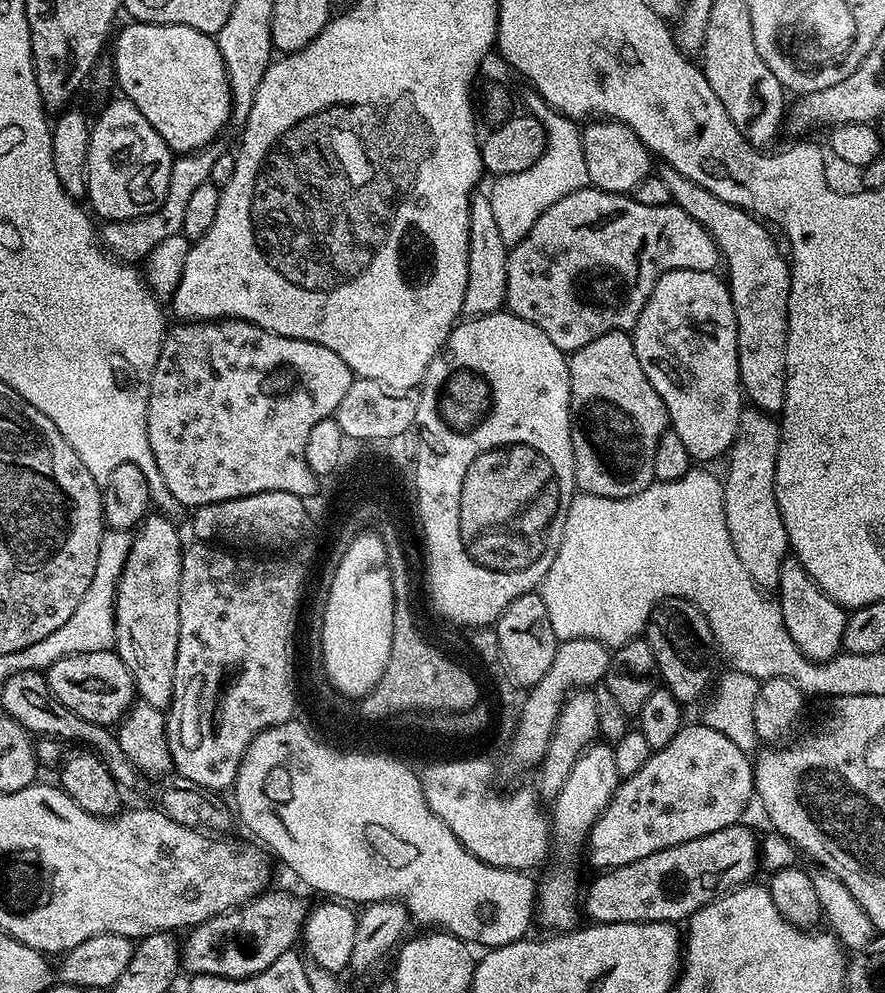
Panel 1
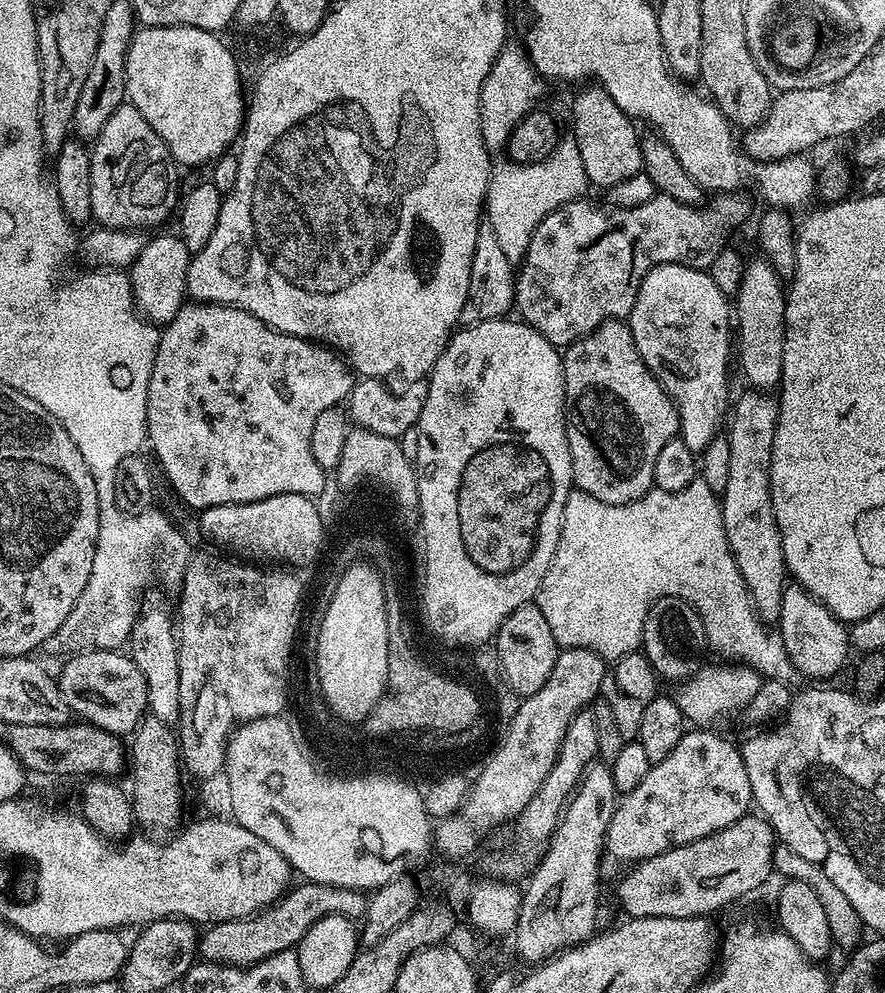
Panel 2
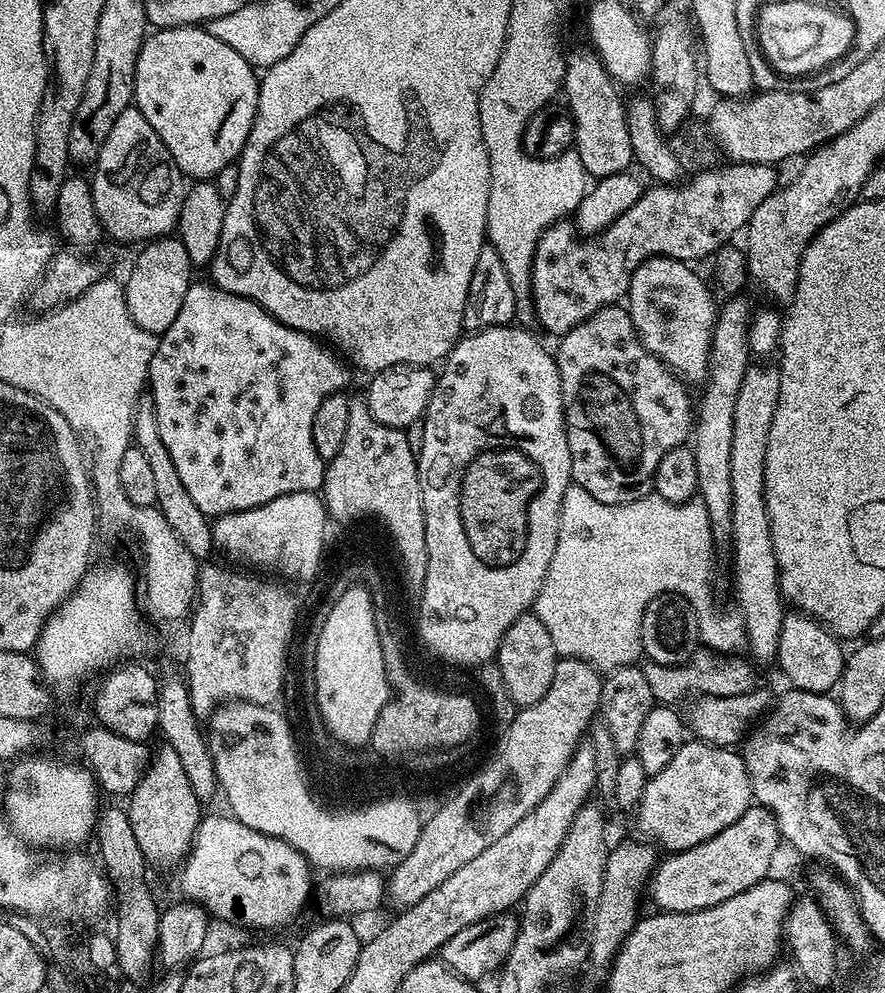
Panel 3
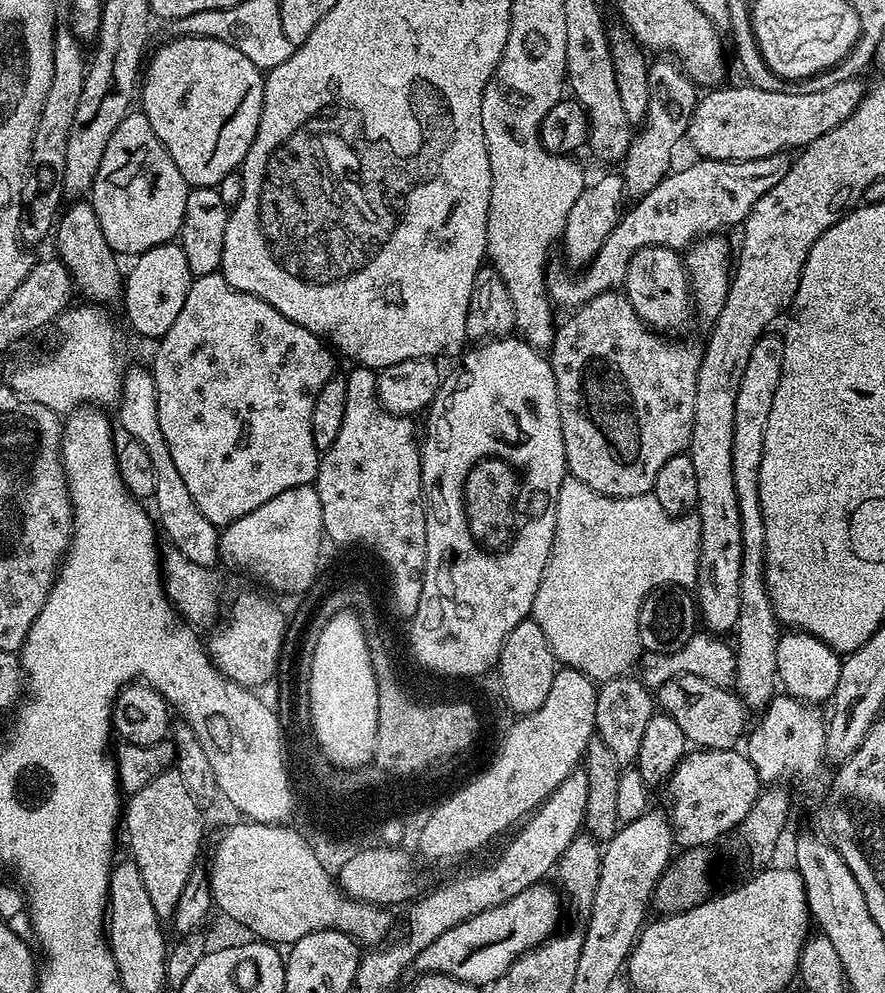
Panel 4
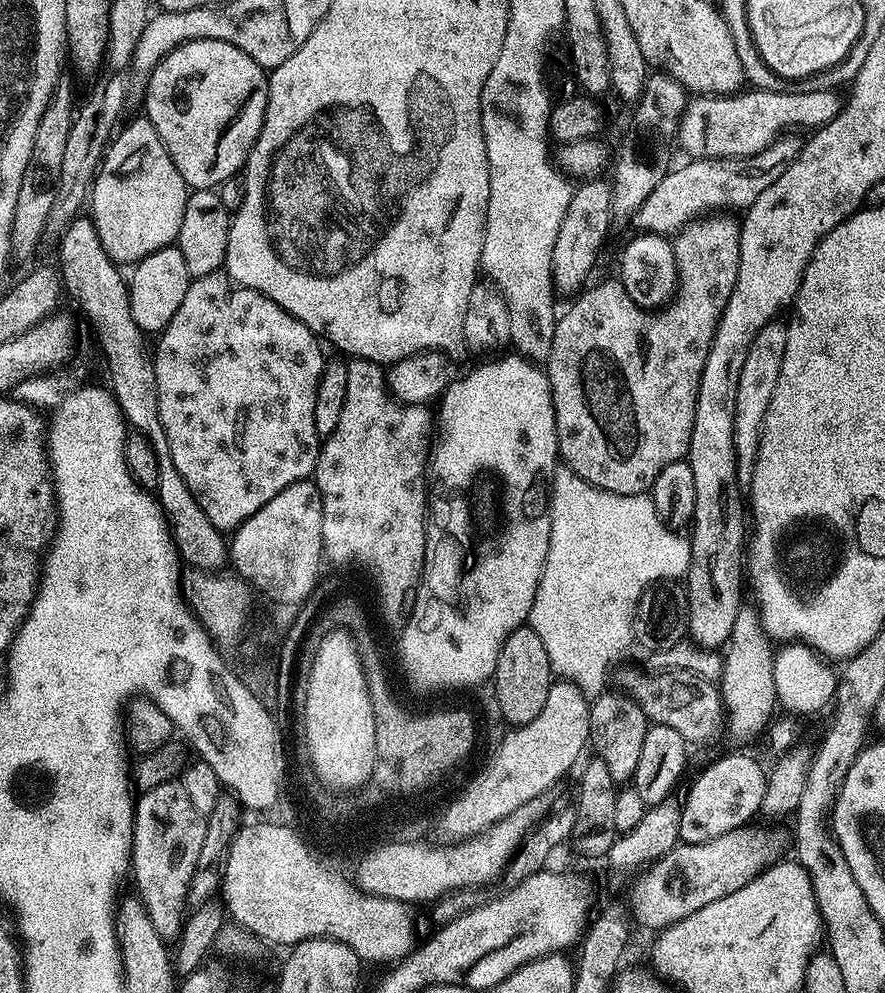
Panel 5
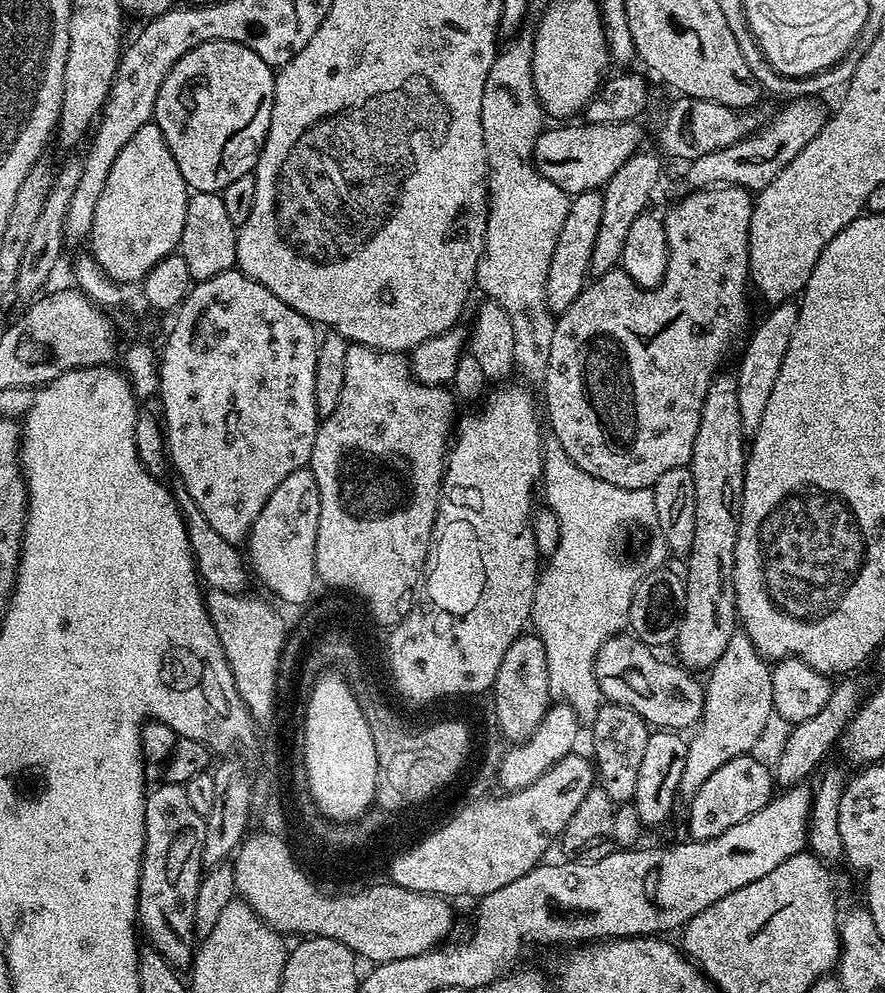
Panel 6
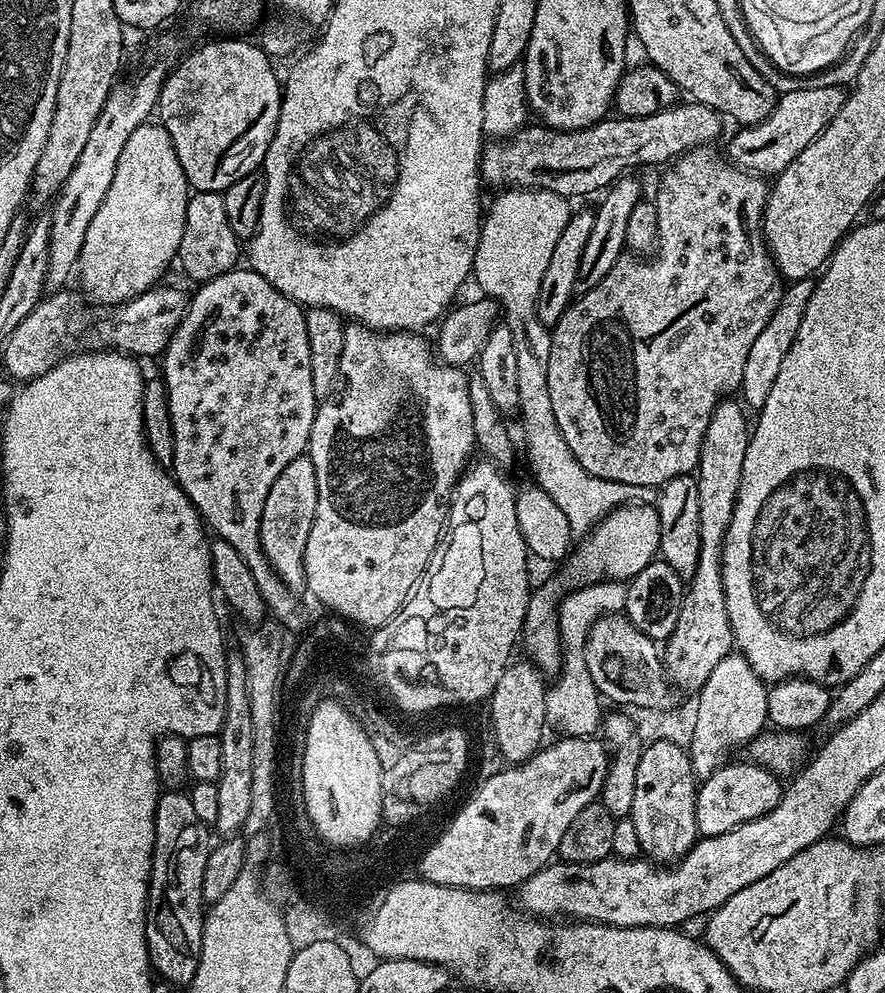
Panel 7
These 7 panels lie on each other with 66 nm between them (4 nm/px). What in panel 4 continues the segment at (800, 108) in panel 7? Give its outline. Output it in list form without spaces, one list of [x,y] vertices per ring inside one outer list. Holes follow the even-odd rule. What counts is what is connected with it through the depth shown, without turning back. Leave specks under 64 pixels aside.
[[[779,152],[757,160],[696,158],[693,161],[693,164],[688,164],[685,168],[678,169],[679,167],[677,167],[675,170],[669,171],[668,175],[662,178],[662,182],[658,182],[658,186],[654,186],[654,190],[650,190],[650,194],[639,197],[633,203],[636,205],[633,206],[632,212],[625,211],[621,215],[620,221],[616,223],[616,228],[606,238],[602,250],[598,250],[598,254],[587,268],[577,271],[575,274],[569,274],[567,271],[564,271],[565,273],[556,272],[556,270],[549,271],[546,277],[548,299],[553,305],[561,304],[562,307],[568,308],[567,310],[575,310],[598,294],[619,289],[626,278],[626,266],[639,248],[653,244],[654,246],[684,250],[693,240],[705,234],[716,234],[724,230],[720,228],[732,228],[735,224],[736,227],[743,225],[744,219],[752,213],[754,202],[758,202],[758,198],[762,198],[762,194],[766,194],[766,190],[770,190],[770,186],[782,182],[782,174],[786,174],[786,170],[790,170],[793,157],[788,152]]]

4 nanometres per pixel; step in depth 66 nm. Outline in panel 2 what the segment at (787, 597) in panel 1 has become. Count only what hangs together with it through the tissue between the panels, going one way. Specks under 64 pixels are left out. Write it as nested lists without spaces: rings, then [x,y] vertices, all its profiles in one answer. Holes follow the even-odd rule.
[[[795,582],[789,583],[784,589],[778,631],[797,673],[801,677],[809,676],[812,682],[831,681],[828,679],[843,666],[844,659],[850,653],[850,632],[844,621]]]

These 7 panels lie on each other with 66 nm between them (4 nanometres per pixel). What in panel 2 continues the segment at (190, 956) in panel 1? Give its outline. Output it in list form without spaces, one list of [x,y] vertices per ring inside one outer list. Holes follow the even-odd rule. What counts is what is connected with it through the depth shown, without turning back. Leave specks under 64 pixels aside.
[[[300,882],[300,885],[293,887],[284,893],[275,904],[265,908],[264,911],[254,916],[247,916],[241,920],[227,920],[221,924],[213,924],[207,929],[208,932],[199,937],[198,952],[207,963],[210,964],[236,964],[240,968],[247,968],[250,964],[257,964],[266,958],[270,958],[279,952],[286,952],[295,949],[301,938],[318,922],[327,916],[344,916],[347,920],[356,922],[364,915],[366,907],[366,896],[359,888],[335,888],[329,884],[313,884],[311,882]]]

